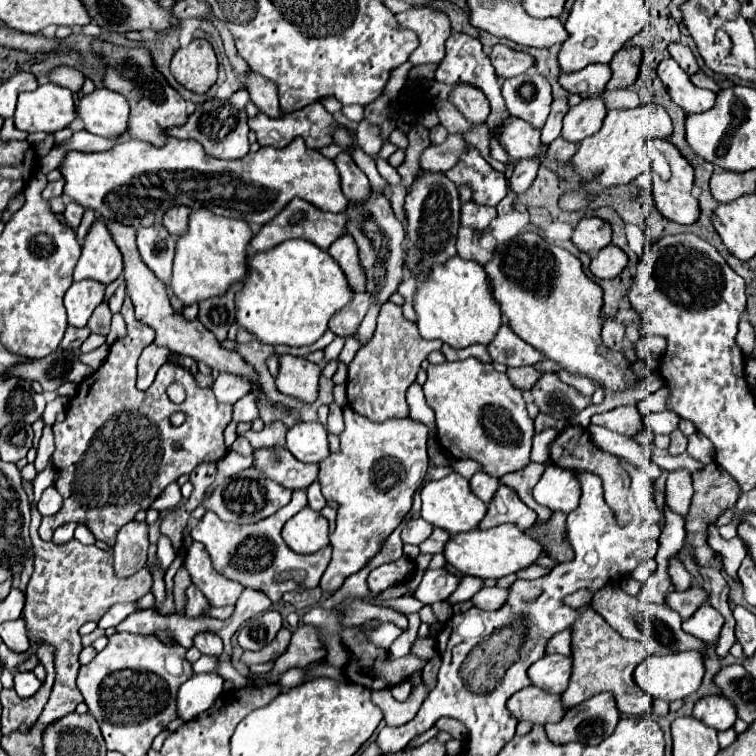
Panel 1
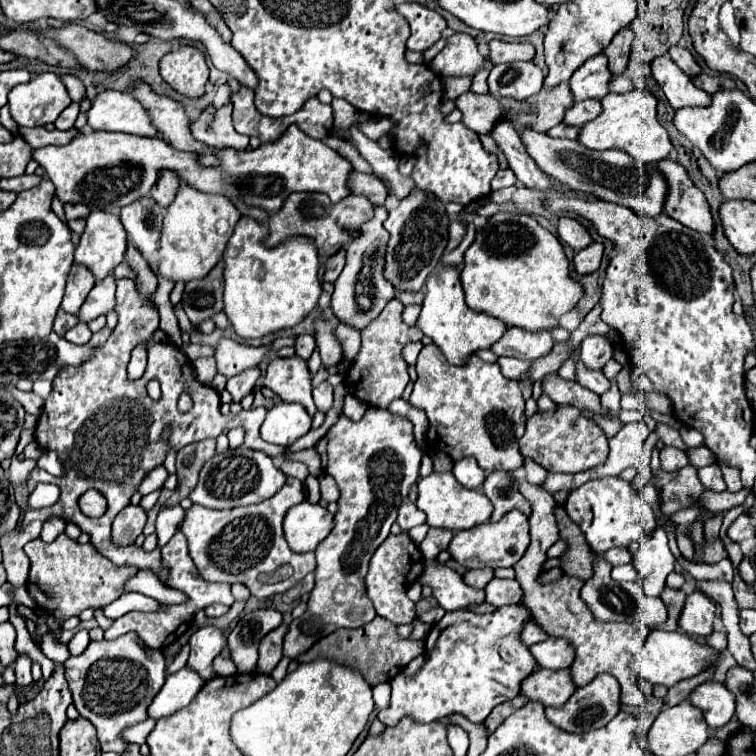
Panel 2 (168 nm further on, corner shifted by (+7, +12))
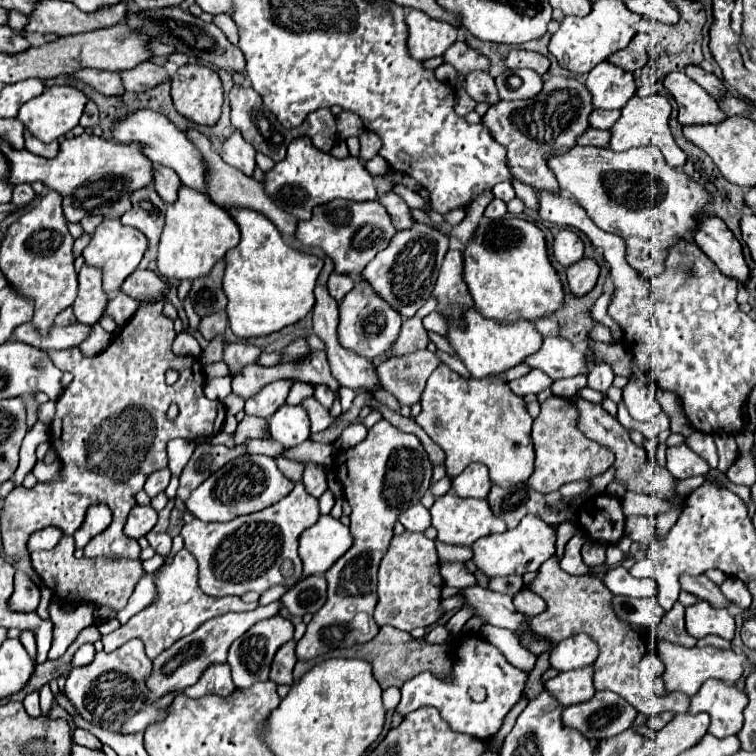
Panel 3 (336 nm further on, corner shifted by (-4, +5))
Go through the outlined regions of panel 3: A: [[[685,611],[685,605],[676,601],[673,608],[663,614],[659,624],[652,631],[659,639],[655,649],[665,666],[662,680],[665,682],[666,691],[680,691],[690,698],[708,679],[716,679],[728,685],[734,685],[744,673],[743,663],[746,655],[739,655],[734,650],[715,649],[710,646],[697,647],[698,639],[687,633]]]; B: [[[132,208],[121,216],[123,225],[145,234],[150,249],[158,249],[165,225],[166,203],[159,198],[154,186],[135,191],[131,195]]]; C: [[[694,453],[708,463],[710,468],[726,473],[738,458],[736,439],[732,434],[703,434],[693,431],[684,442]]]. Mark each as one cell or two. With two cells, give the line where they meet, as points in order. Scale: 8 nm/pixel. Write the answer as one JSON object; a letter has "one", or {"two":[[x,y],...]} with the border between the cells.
{"A":{"two":[[659,640],[669,640],[687,647],[695,646]]},"B":"one","C":{"two":[[712,435],[717,452],[716,467]]}}

